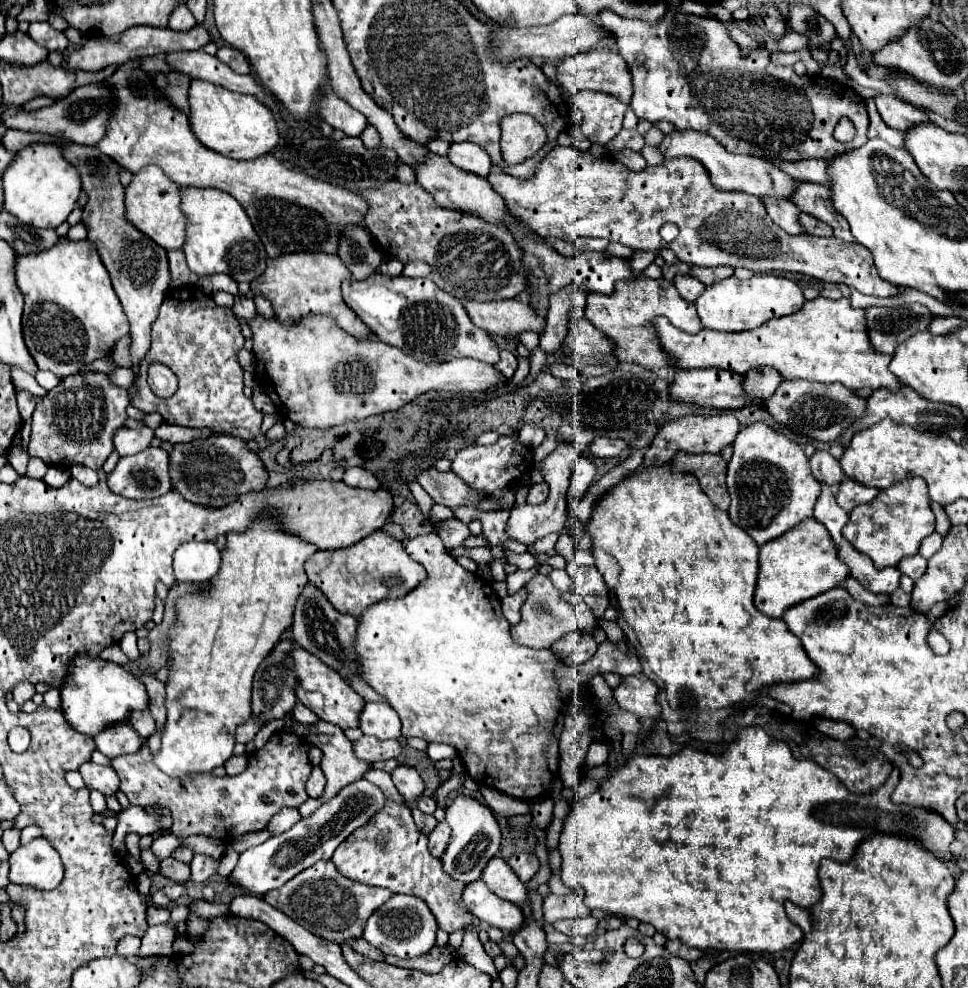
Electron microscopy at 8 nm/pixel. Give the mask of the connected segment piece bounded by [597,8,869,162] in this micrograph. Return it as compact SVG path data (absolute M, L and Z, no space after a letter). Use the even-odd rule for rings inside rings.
M601 10L597 22L615 34L619 54L625 58L631 78L633 78L633 112L649 122L667 120L675 128L701 130L713 134L729 152L751 154L765 160L785 158L785 160L805 160L805 158L827 158L829 154L851 150L867 142L867 108L865 100L847 84L835 84L821 76L797 76L791 66L775 66L769 60L767 50L743 52L729 36L727 28L715 18L693 16L685 12L667 10L661 22L647 22L641 18L619 16L611 10ZM635 54L645 54L647 62L639 66L633 62ZM841 116L847 116L855 124L855 138L847 144L833 138L833 124Z

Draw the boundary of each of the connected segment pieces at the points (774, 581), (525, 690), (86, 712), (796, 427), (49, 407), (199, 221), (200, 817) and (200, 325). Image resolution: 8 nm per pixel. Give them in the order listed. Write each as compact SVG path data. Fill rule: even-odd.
M809 518L801 522L801 526L795 526L789 534L761 546L755 606L771 618L781 618L789 606L841 586L847 576L849 566L839 558L829 530L815 518Z
M435 532L407 540L405 550L409 556L413 556L425 568L427 578L403 598L397 598L397 600L387 598L387 600L371 604L363 612L363 616L357 620L355 650L357 650L357 662L359 662L359 666L357 666L359 676L363 678L363 682L367 682L379 696L383 696L397 710L397 714L403 722L403 736L405 738L417 736L417 738L423 738L427 742L445 742L445 744L455 746L461 760L465 762L465 768L467 768L471 778L475 778L479 784L497 788L497 790L501 790L513 798L535 800L539 796L547 796L551 782L557 774L557 766L559 766L557 744L559 744L561 724L565 720L565 714L569 712L569 706L567 706L565 698L561 698L557 680L553 676L553 668L557 664L557 658L549 650L533 650L533 648L525 648L525 646L513 642L511 632L509 632L509 622L501 614L501 604L499 604L499 598L497 598L495 590L491 588L491 584L487 584L483 578L475 576L473 572L467 572L465 568L461 568L457 564L457 560L451 554L447 554L441 538Z
M77 654L69 664L69 674L61 684L61 710L67 722L81 734L97 736L101 730L127 722L133 710L147 708L147 692L143 682L127 672L121 664Z
M785 380L775 390L775 394L765 402L765 410L769 410L783 426L787 426L797 434L809 436L813 440L831 442L837 440L855 420L865 416L867 400L841 384L825 386L821 382Z
M89 372L89 374L85 374L85 376L83 376L83 374L73 374L73 376L65 378L65 380L61 380L59 386L55 386L55 388L43 398L41 404L37 404L37 408L35 408L35 412L33 412L33 428L31 428L31 440L29 440L29 454L35 456L35 458L39 458L39 460L43 460L47 466L71 468L71 466L75 466L75 464L83 464L83 466L89 466L89 468L93 468L93 470L99 470L99 468L103 466L105 458L113 452L113 432L123 426L123 422L125 422L125 418L127 418L127 412L125 412L127 406L129 406L129 394L127 394L127 390L115 386L115 384L109 380L107 374L101 374L101 372Z
M181 188L181 212L187 218L187 238L183 252L187 256L189 268L197 276L209 276L225 272L237 282L253 282L265 270L265 248L257 232L253 230L245 210L233 196L213 190L213 188Z
M269 742L261 750L249 756L245 772L237 776L215 776L215 774L189 774L183 778L169 778L155 770L153 756L119 756L111 760L111 766L121 778L121 790L127 794L129 802L135 806L151 808L161 806L171 812L173 826L171 834L185 836L209 836L219 838L229 844L235 838L263 830L269 820L283 808L299 808L309 796L305 792L305 782L311 776L311 762L307 758L309 746L285 746Z
M191 286L191 298L177 298L169 294L159 310L159 318L153 322L151 348L145 360L139 364L139 394L131 404L143 412L159 412L167 424L187 428L209 428L215 432L227 432L231 428L247 428L255 434L261 448L269 440L261 434L263 414L255 410L251 398L243 394L243 368L237 360L237 352L243 348L241 326L235 320L231 308L217 306L209 294ZM151 362L163 362L175 372L179 388L171 398L157 398L147 384L147 366Z

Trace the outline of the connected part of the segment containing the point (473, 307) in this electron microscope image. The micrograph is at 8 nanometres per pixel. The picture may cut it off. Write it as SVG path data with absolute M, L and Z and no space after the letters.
M461 300L471 322L489 334L519 336L525 330L543 334L545 320L535 314L535 310L519 300L499 300L499 302L475 302Z

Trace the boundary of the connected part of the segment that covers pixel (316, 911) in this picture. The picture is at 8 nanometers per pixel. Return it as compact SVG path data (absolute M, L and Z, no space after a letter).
M321 860L309 866L309 870L303 870L301 874L297 874L297 878L291 878L285 886L269 890L263 898L273 908L281 910L285 916L305 926L305 930L309 930L311 934L341 946L347 940L363 936L367 918L381 904L385 904L391 898L391 894L393 892L385 888L375 888L375 886L349 880L341 872L337 872L331 860Z

